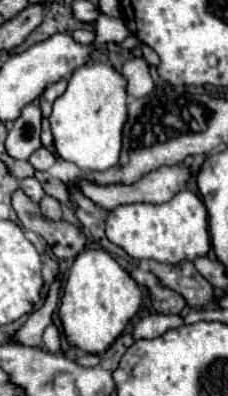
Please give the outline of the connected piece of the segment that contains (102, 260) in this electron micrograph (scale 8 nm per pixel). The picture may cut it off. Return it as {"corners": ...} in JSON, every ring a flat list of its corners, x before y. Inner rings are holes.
{"corners":[[88,248,76,256,64,288,60,304,60,318,70,344,90,352,102,354,122,334,124,326,138,312,142,292,134,278,100,248]]}

